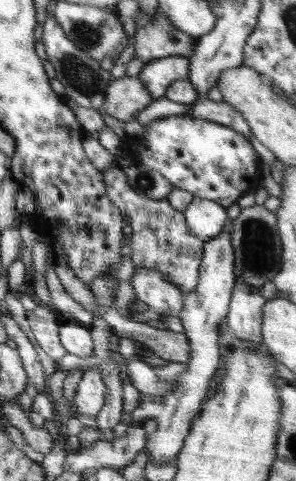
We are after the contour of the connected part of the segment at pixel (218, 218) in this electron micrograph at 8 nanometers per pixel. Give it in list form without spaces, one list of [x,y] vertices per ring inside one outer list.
[[[196,196],[185,209],[184,217],[191,234],[204,243],[219,236],[229,220],[226,209],[219,203]]]

